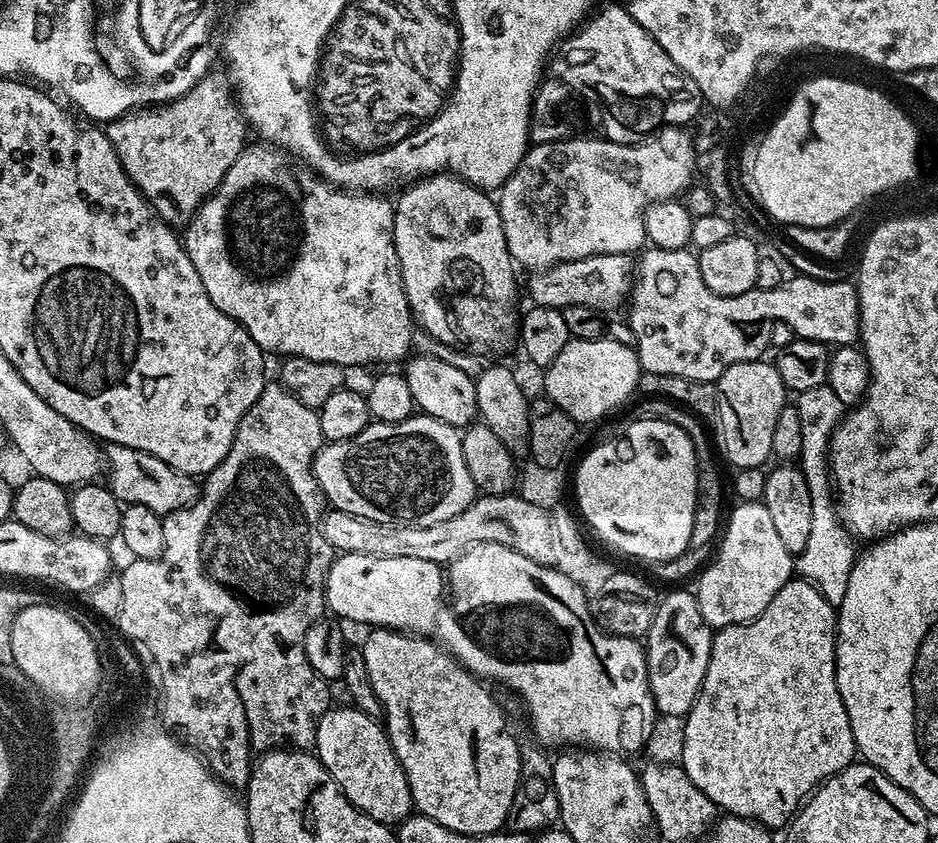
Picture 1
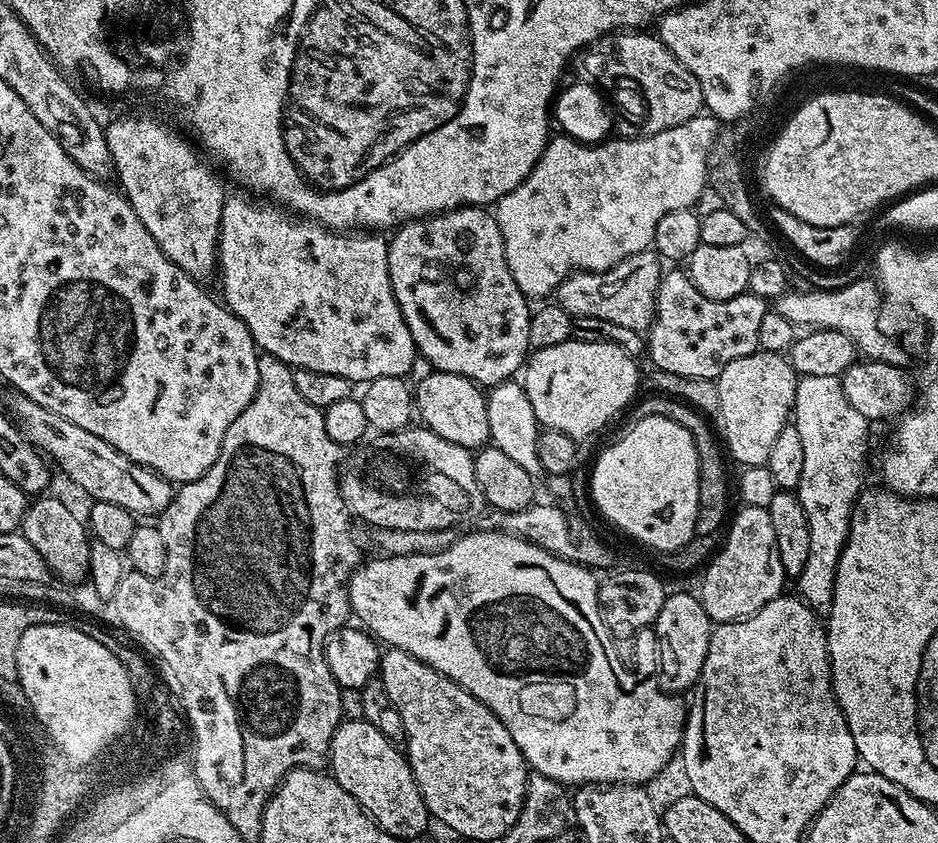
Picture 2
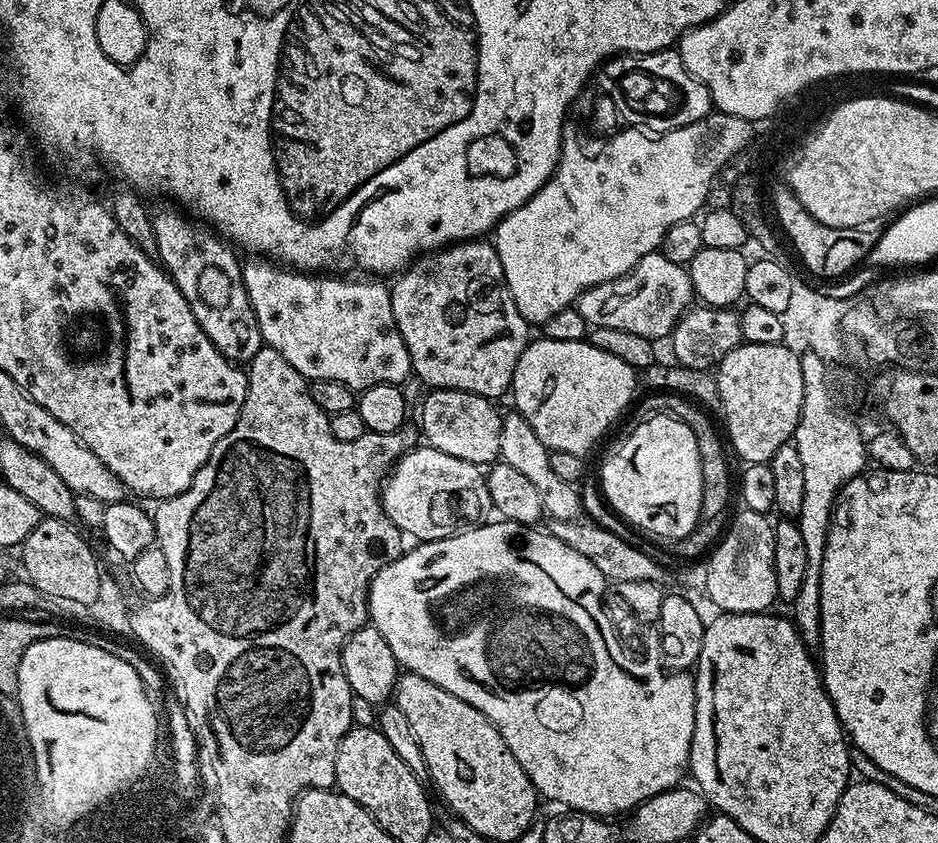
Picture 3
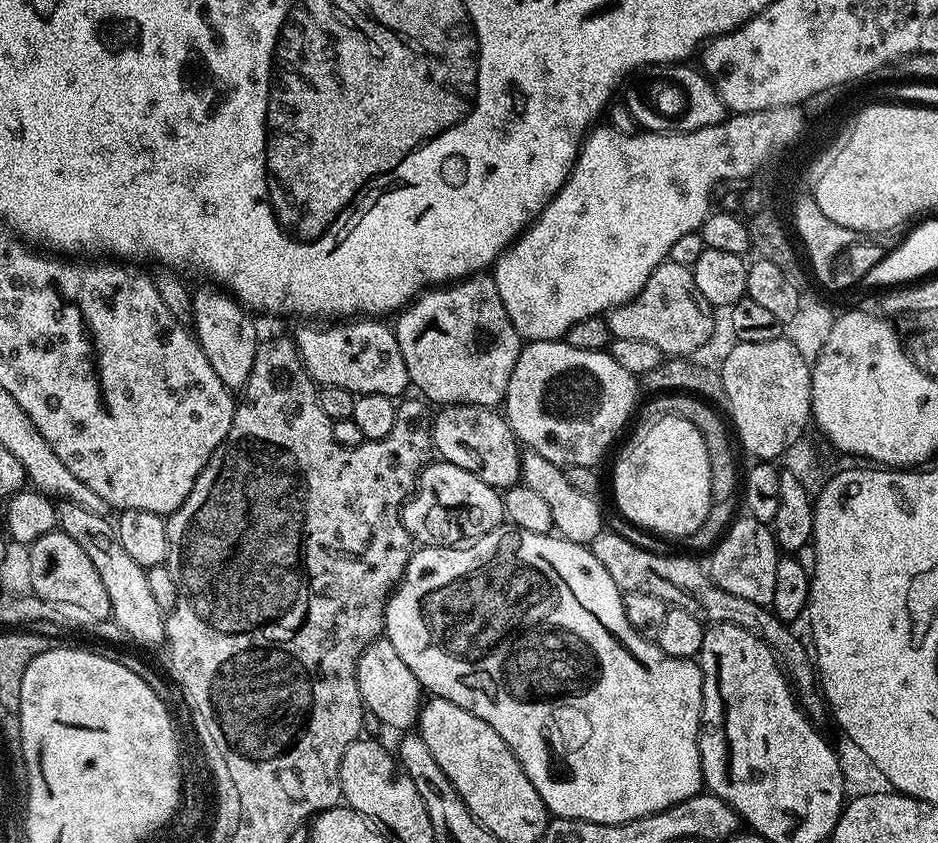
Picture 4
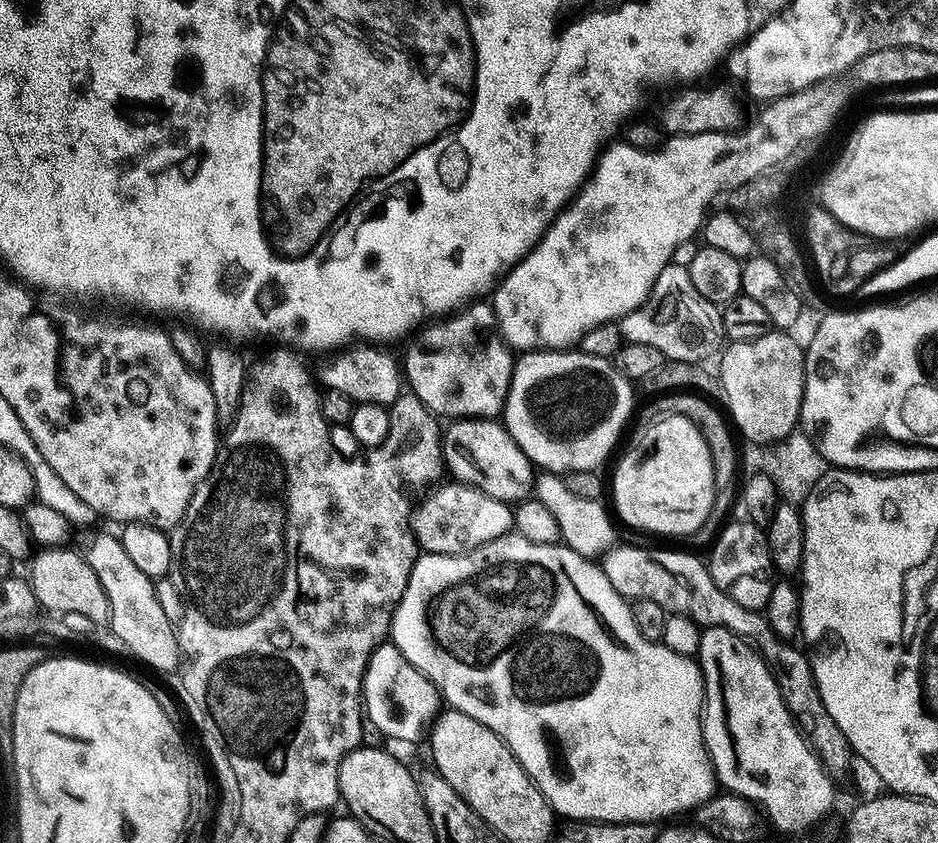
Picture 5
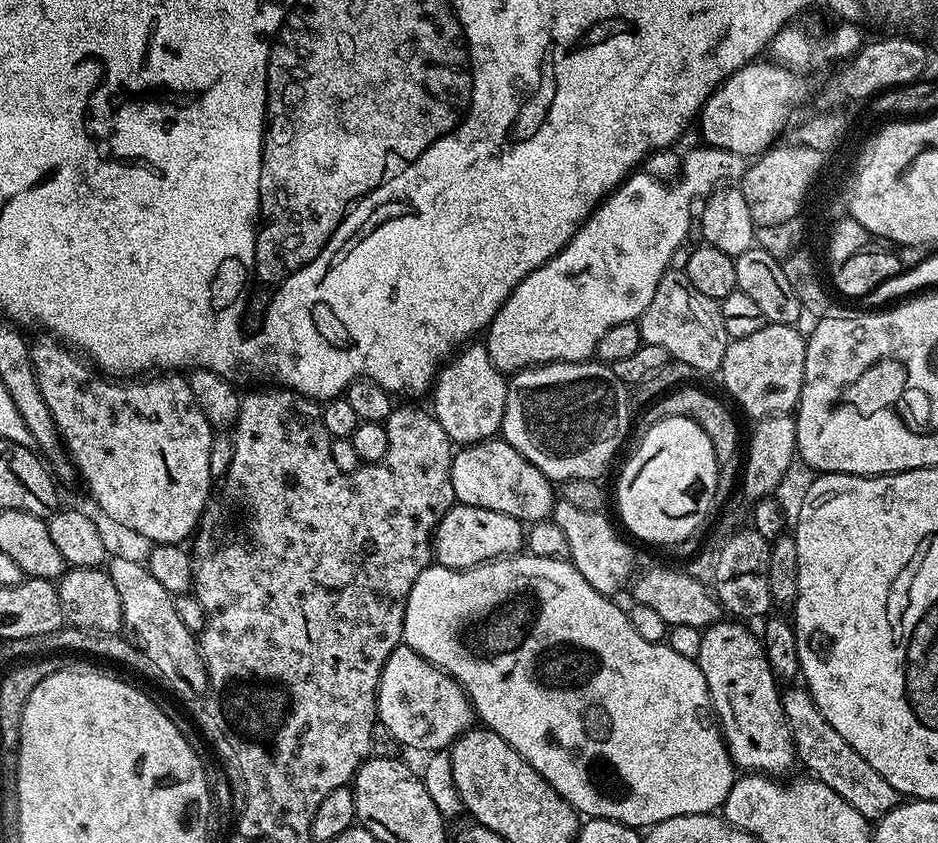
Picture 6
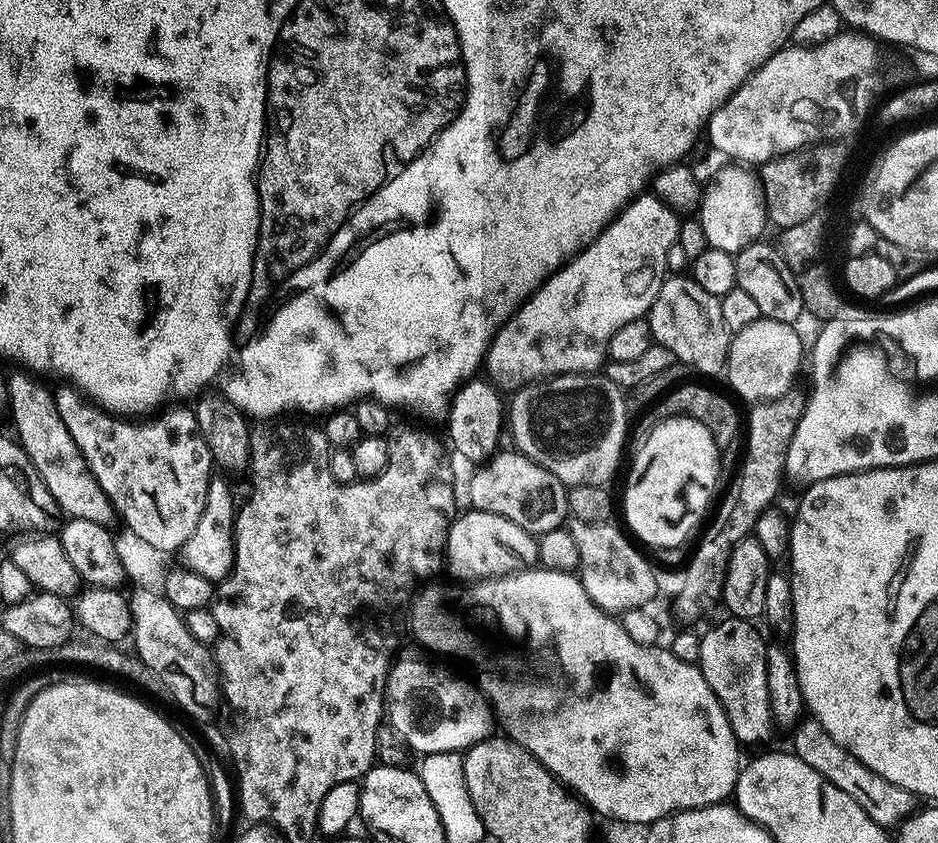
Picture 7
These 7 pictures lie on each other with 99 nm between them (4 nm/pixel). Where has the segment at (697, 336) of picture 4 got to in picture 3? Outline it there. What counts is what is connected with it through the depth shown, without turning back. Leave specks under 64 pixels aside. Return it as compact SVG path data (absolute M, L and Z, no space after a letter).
M657 250L646 254L626 275L583 292L574 306L592 328L626 330L629 334L642 334L642 338L660 342L663 336L664 339L671 337L693 304L692 279L687 267L670 262Z

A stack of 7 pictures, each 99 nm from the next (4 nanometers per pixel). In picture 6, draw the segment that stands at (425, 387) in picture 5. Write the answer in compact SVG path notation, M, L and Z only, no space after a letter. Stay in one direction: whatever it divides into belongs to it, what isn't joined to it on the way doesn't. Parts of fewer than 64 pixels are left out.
M469 343L455 359L445 363L434 381L434 415L442 430L446 430L446 434L456 446L479 445L483 441L493 439L504 426L504 411L510 391L509 381L505 373L498 371L492 364L487 347L483 343L476 343Z

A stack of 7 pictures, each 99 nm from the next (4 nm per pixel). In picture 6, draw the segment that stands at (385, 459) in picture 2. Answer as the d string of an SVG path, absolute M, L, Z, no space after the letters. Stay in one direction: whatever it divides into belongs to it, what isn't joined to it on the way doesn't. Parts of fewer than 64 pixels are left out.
M457 503L436 525L434 556L446 568L477 568L479 564L519 553L525 544L526 532L521 521L494 510Z

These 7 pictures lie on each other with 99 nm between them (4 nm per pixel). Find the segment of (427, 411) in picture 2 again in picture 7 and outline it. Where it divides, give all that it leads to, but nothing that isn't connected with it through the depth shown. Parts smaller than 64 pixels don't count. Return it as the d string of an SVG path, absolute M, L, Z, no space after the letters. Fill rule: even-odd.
M497 451L490 463L480 466L468 484L468 500L478 512L498 514L502 518L510 518L522 530L531 532L539 538L546 532L556 528L564 528L569 519L568 488L550 470L536 464L529 456L519 451ZM486 467L486 468L484 468Z

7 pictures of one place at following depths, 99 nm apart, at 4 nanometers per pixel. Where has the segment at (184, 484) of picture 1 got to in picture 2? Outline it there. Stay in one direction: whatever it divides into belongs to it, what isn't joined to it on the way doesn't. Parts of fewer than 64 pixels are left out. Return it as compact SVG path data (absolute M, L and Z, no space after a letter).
M19 394L13 395L10 415L17 428L30 441L33 448L44 453L65 472L86 495L93 501L114 502L114 506L122 506L122 510L131 512L137 518L156 518L172 504L174 485L172 481L162 478L154 470L126 458L110 442L102 442L98 434L90 434L90 430L82 430L74 422L66 422L56 412L38 406L30 398Z

